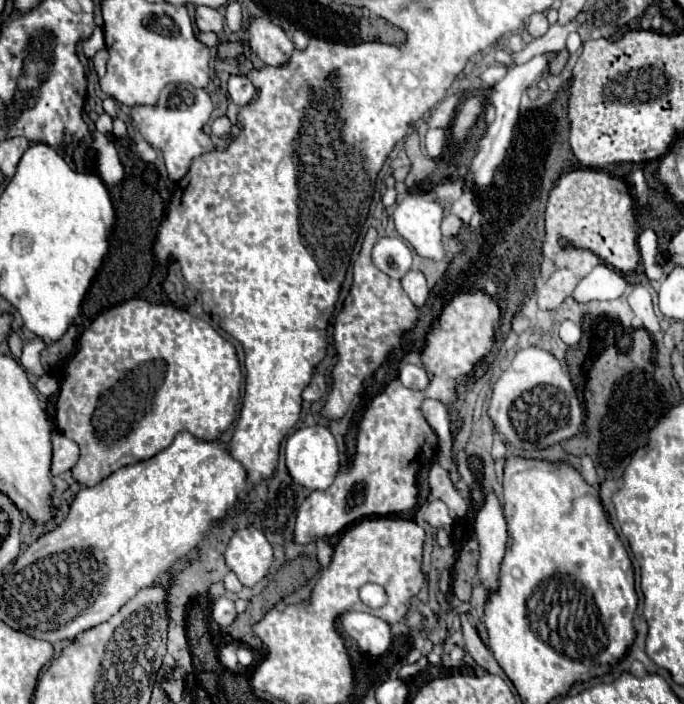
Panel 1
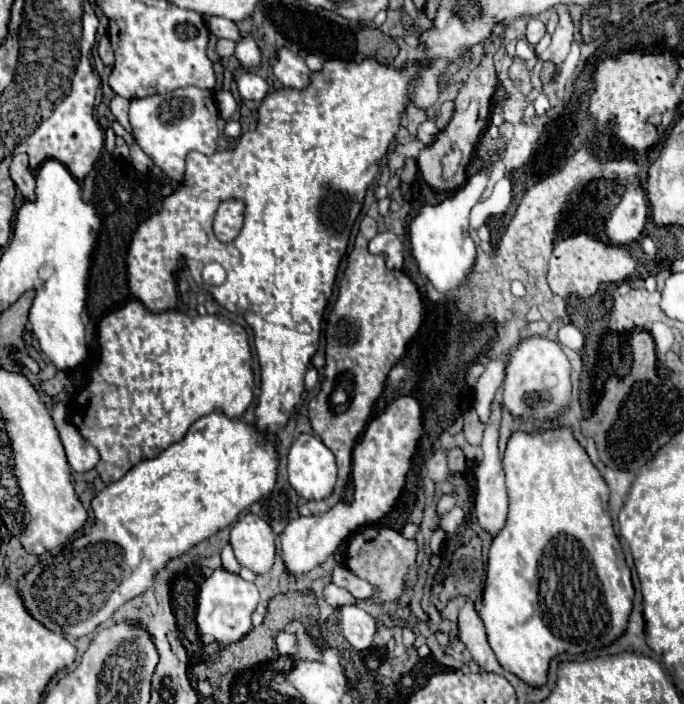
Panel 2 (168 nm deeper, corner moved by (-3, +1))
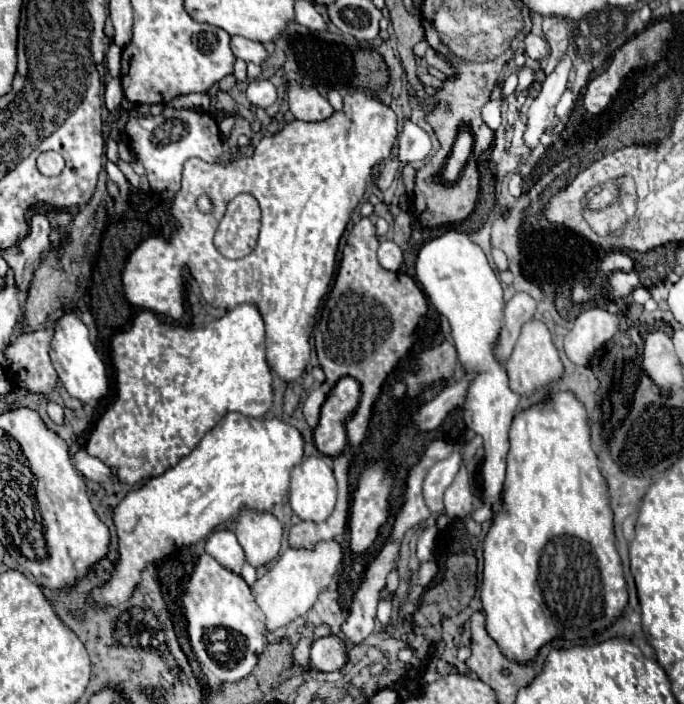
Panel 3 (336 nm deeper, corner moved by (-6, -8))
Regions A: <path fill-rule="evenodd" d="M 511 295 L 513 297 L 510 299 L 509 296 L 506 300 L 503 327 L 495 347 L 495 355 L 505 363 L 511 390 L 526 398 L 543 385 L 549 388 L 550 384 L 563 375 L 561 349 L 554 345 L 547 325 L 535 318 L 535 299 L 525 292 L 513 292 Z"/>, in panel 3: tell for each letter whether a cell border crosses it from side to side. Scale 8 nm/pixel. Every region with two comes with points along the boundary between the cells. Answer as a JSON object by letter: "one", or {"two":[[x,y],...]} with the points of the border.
{"A":{"two":[[534,318],[530,318],[521,326],[514,347],[505,362]]}}

